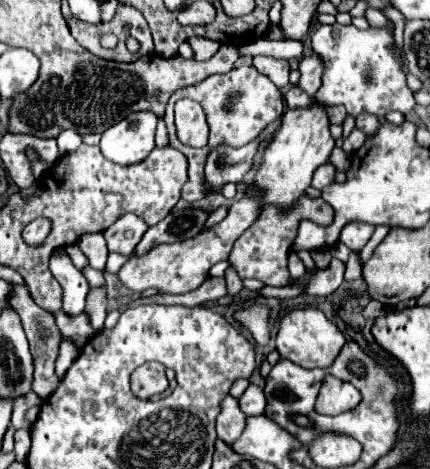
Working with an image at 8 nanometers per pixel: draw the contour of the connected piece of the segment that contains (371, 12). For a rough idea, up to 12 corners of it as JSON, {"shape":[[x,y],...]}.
{"shape":[[367,9],[371,27],[389,27],[391,21],[383,11]]}

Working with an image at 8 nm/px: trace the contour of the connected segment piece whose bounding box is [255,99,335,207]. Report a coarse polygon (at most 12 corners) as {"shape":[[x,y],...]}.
{"shape":[[325,105],[287,109],[255,185],[291,207],[329,161]]}

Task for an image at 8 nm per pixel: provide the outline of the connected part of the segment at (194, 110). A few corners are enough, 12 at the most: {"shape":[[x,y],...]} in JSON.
{"shape":[[193,99],[175,103],[177,135],[185,145],[205,147],[209,125]]}

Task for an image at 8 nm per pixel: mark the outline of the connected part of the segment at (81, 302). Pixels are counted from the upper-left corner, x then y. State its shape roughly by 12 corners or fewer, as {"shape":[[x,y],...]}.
{"shape":[[65,247],[51,253],[63,287],[63,311],[81,315],[89,283]]}

